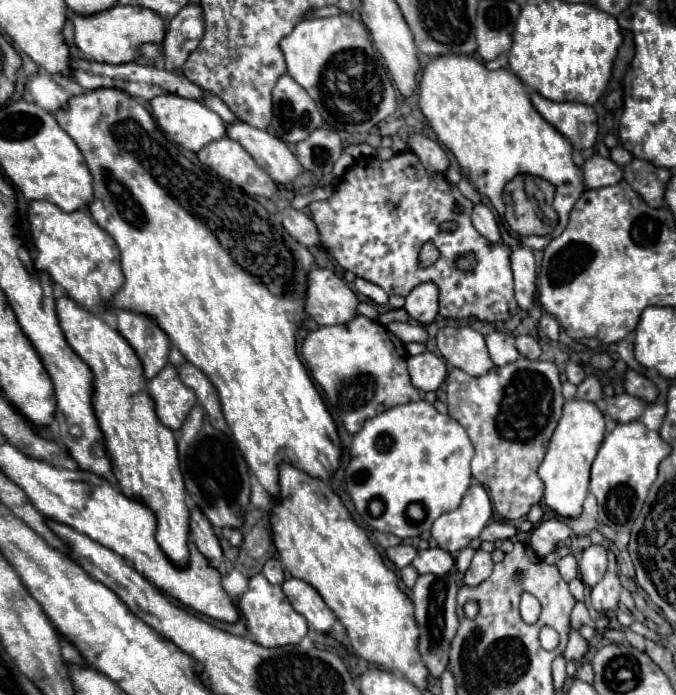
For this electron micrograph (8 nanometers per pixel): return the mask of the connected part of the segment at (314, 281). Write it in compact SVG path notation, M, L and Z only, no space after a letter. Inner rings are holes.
M316 267L308 273L308 293L306 293L306 315L318 325L340 325L348 323L358 315L358 299L354 291L336 277L334 271Z

